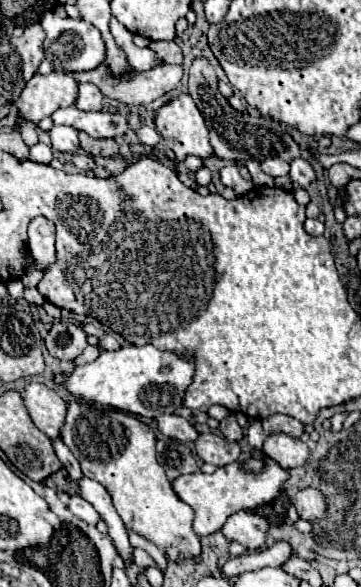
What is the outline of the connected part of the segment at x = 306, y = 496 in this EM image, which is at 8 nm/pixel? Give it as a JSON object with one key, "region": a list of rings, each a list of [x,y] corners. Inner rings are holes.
{"region":[[[304,488],[304,490],[300,490],[292,498],[292,504],[296,506],[300,518],[302,520],[308,520],[308,522],[322,520],[326,516],[326,510],[328,510],[326,498],[316,488]]]}

